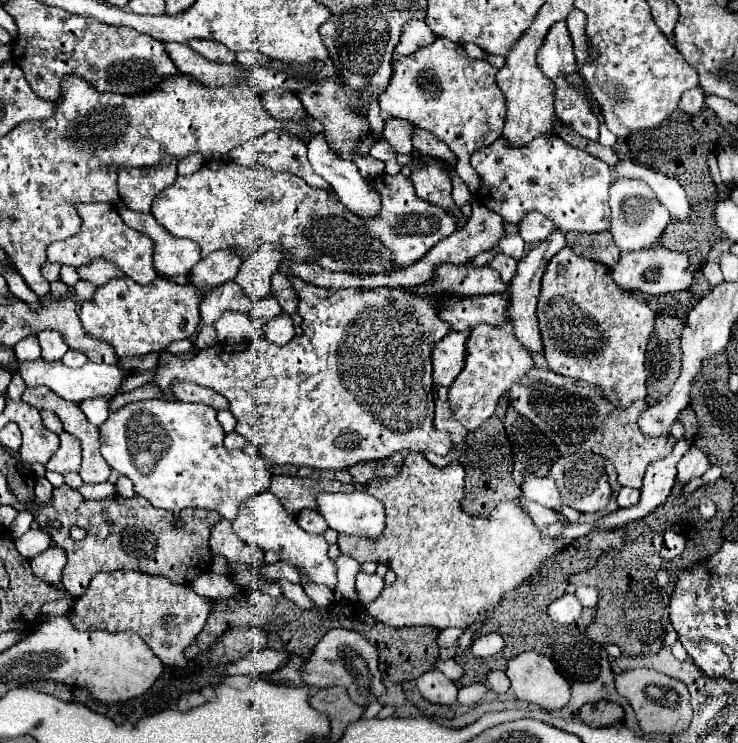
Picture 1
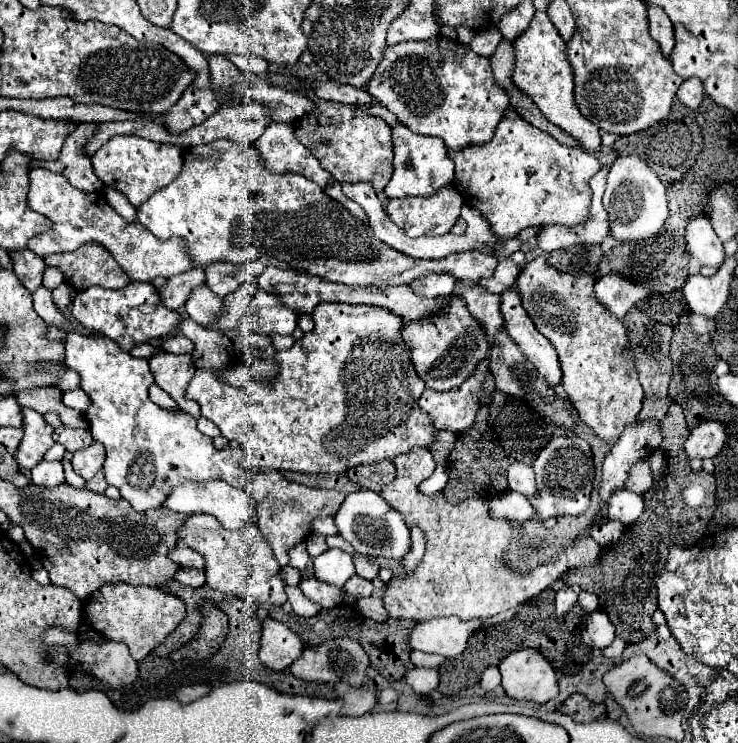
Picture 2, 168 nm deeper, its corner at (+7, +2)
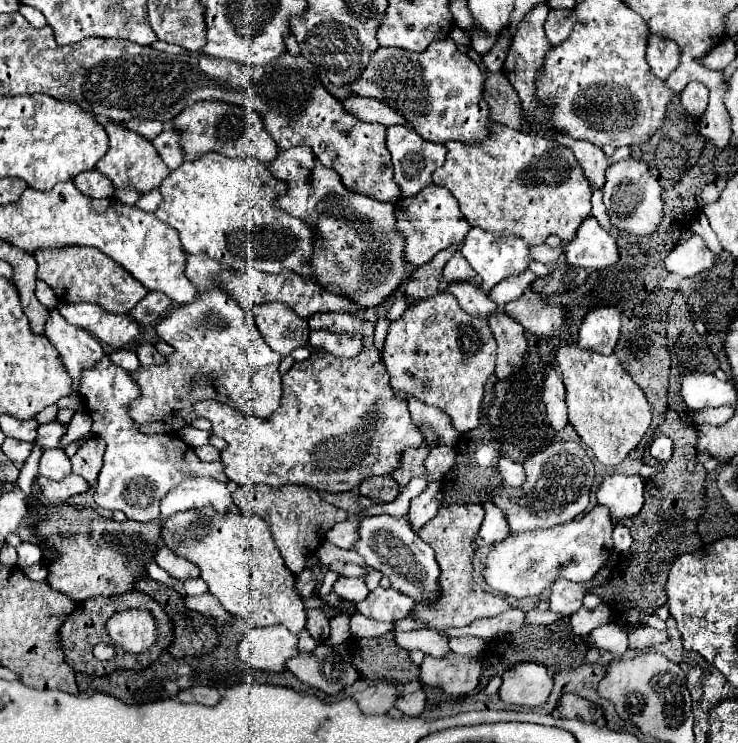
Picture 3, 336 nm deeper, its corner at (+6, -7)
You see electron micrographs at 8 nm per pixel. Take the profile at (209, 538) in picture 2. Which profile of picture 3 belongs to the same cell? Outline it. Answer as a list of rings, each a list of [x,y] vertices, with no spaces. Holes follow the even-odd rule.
[[[204,507],[200,511],[184,511],[168,517],[164,521],[162,539],[166,547],[170,547],[176,555],[186,557],[188,561],[196,563],[200,567],[200,577],[206,581],[210,593],[218,597],[222,607],[230,611],[232,615],[240,615],[252,625],[284,625],[290,633],[298,633],[304,629],[304,601],[294,591],[294,575],[286,569],[280,551],[276,549],[270,527],[256,515],[244,515],[244,513],[228,513],[220,517],[212,507]]]

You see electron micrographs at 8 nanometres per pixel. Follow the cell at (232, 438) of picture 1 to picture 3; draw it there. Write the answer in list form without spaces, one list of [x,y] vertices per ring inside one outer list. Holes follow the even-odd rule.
[[[204,445],[204,447],[198,447],[196,449],[196,455],[202,459],[202,461],[220,461],[220,451],[212,445]]]

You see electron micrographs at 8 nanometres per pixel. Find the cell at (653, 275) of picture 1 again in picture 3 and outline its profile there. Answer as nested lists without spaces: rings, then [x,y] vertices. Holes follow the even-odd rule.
[[[598,307],[582,319],[580,331],[578,331],[578,343],[584,349],[594,349],[602,355],[610,355],[612,349],[618,343],[620,333],[620,319],[622,309],[614,307]]]

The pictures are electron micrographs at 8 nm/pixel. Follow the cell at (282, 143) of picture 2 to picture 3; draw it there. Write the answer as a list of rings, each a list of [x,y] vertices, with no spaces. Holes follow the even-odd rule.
[[[292,147],[280,151],[270,163],[270,171],[276,179],[288,183],[288,193],[280,199],[278,207],[306,219],[310,227],[318,233],[318,243],[314,249],[312,265],[318,275],[318,283],[334,293],[344,293],[358,305],[372,309],[384,303],[398,285],[402,285],[410,275],[406,275],[404,261],[404,239],[396,233],[392,203],[374,201],[366,195],[348,191],[340,175],[328,167],[322,167],[320,159],[310,151],[310,147]]]

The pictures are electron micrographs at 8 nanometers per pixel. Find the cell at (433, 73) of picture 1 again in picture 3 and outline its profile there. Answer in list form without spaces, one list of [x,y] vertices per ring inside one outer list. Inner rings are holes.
[[[448,37],[432,43],[422,53],[394,49],[394,47],[380,47],[372,55],[372,63],[366,67],[362,77],[350,85],[350,89],[360,97],[380,99],[382,103],[398,111],[404,119],[408,119],[408,125],[426,141],[442,145],[446,145],[448,141],[462,141],[466,145],[472,145],[472,143],[482,143],[482,139],[490,135],[490,125],[492,125],[490,105],[484,99],[484,81],[486,79],[480,67],[466,53],[462,53],[456,47],[456,43]]]

